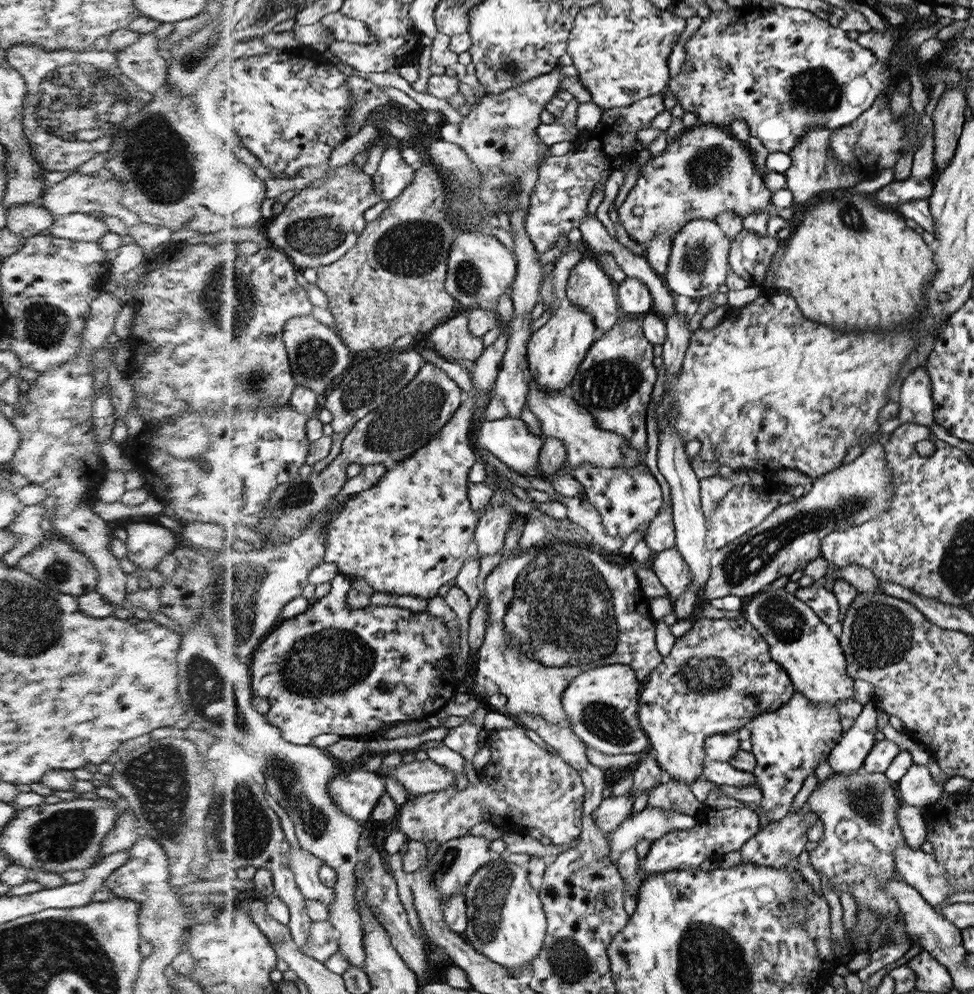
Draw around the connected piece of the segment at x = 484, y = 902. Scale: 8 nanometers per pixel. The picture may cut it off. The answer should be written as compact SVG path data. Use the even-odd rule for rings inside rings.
M492 853L491 861L472 877L466 893L470 917L470 928L464 933L467 941L518 977L539 956L547 936L547 915L540 908L538 892L528 882L526 868Z

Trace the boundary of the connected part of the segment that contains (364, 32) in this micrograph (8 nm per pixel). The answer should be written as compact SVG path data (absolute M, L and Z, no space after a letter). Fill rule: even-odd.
M341 10L328 14L322 23L329 29L334 43L346 41L360 45L378 43L378 36L374 36L368 24L344 14Z

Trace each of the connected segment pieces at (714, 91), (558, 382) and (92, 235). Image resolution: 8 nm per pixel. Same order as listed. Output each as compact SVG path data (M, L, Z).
M755 3L749 6L740 6L740 8L728 8L728 10L710 10L710 16L704 18L702 26L686 40L684 44L686 51L686 61L682 65L681 75L676 74L671 82L668 82L664 94L673 94L677 98L678 104L682 106L684 112L694 112L697 114L697 124L715 124L730 128L736 120L745 120L750 129L749 136L754 136L760 140L770 153L782 152L790 153L799 145L800 139L809 130L813 128L841 129L855 121L865 110L868 110L872 104L884 93L888 92L893 85L895 73L886 68L886 65L878 59L867 47L862 47L856 43L856 40L850 40L846 32L840 28L832 28L828 20L820 20L814 16L814 12L808 12L800 8L787 8L786 6L774 5L770 8L761 8Z
M565 303L552 311L552 317L531 333L527 344L527 368L533 381L542 390L565 390L579 372L588 349L598 338L594 319L579 306Z
M84 213L56 216L49 230L55 237L84 242L98 242L109 231L100 217Z

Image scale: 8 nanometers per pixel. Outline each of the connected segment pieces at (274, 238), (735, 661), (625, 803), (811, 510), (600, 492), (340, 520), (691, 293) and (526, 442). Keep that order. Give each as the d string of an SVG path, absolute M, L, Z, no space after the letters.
M347 164L339 168L334 176L324 177L316 185L297 192L286 204L286 210L267 222L264 232L270 245L284 251L301 269L318 269L338 262L358 244L367 229L368 210L383 201L382 195L375 189L373 176L366 174L358 164Z
M744 616L730 620L725 618L710 619L708 617L698 618L694 620L691 630L688 630L684 636L676 638L670 653L667 657L662 659L662 662L650 673L650 676L646 680L644 690L642 692L642 705L639 710L640 722L647 731L648 738L651 739L653 752L657 763L660 765L660 769L665 770L670 776L670 779L677 780L678 782L685 782L686 784L692 784L698 776L702 773L702 758L704 758L704 741L708 737L715 734L733 734L737 733L740 728L748 726L749 722L759 714L763 712L774 712L780 709L783 705L786 705L788 701L795 694L795 686L792 684L791 677L784 670L781 663L776 662L771 657L770 646L768 642L759 634L759 630L752 626L752 623L748 622Z
M606 794L594 812L591 812L591 816L593 816L594 822L599 825L600 830L608 834L627 819L633 802L634 797L630 794L623 796Z
M872 441L868 447L863 447L861 455L849 464L840 465L838 469L831 470L813 482L807 493L790 503L782 504L761 523L747 531L746 534L736 538L734 542L726 544L720 550L711 553L710 577L703 586L704 598L714 600L723 596L753 596L769 586L781 576L789 576L803 569L822 557L823 539L837 531L847 531L854 526L863 526L866 522L876 519L890 509L892 495L896 489L895 476L885 459L885 448L878 442Z
M586 462L570 470L562 464L556 473L559 472L573 476L584 486L583 496L600 514L600 522L606 534L623 541L636 531L646 534L650 522L656 519L663 504L662 490L645 463L632 468L600 468Z
M469 398L455 417L431 439L430 444L398 463L394 469L371 490L348 497L348 503L326 508L321 514L328 520L328 538L325 563L336 564L346 576L364 577L377 592L421 596L425 599L438 597L442 586L457 579L464 566L474 560L480 562L480 548L476 546L476 526L480 519L472 510L470 472L476 462L472 450L474 422L481 417L479 409Z
M694 219L683 224L672 241L668 266L662 278L674 295L702 298L717 293L729 275L728 237L715 220Z
M520 418L482 420L478 444L520 475L542 475L539 456L543 442Z

